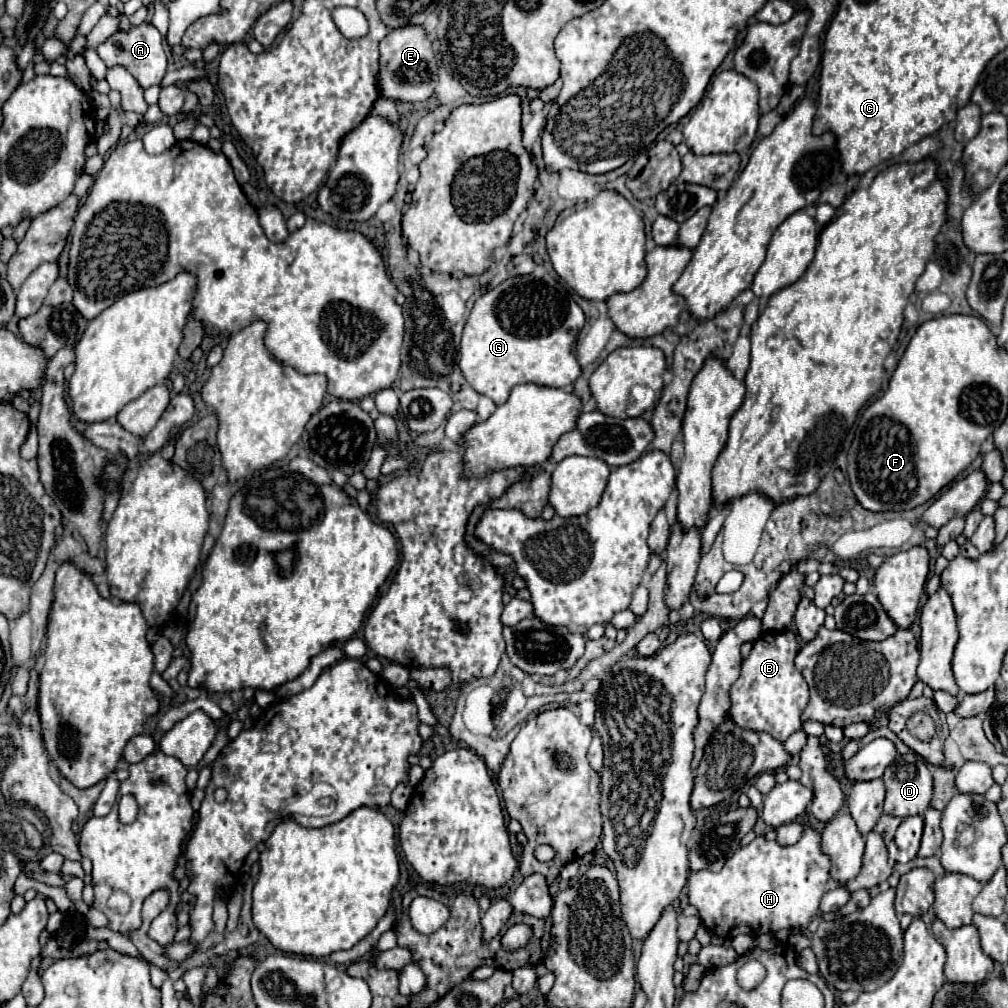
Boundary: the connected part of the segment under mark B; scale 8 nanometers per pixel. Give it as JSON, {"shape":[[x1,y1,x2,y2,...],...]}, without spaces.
{"shape":[[786,629,786,631,766,631,760,635,754,645,750,655,742,661,742,671,738,681,730,687,730,719,742,727,742,729,752,729,752,731,766,731,778,741,786,741,792,733,802,729,802,711,808,703,808,687,798,669,794,667,794,657,798,653,798,641,796,641,796,631]]}

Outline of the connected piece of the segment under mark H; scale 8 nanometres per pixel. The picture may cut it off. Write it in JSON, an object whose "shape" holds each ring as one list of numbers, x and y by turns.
{"shape":[[804,825,804,833,794,845,780,845,758,835,752,843,740,847,720,873,696,871,688,877,688,901,700,911,700,919,714,935,774,935,778,929,808,927,818,915,818,903,824,893,838,887,830,875,832,861,822,851,820,833]]}

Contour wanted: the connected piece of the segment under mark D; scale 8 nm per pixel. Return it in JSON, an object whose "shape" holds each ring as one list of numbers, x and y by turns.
{"shape":[[898,755,884,771,882,781,886,785,886,815,906,819,922,815,928,809,932,799,932,775,920,755]]}

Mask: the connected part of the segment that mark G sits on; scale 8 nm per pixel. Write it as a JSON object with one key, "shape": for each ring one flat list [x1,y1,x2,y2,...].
{"shape":[[538,265,532,273,510,277,496,289,476,299,462,331,460,369,466,381,478,393,490,397,496,405,502,405,508,399,510,389,518,383,534,383,542,387,562,389,566,385,572,385,580,377,580,365,576,361,576,355,572,353,574,349,572,345,576,343,576,337,582,327,584,327,582,309,576,305,566,287,552,279,542,265]]}

